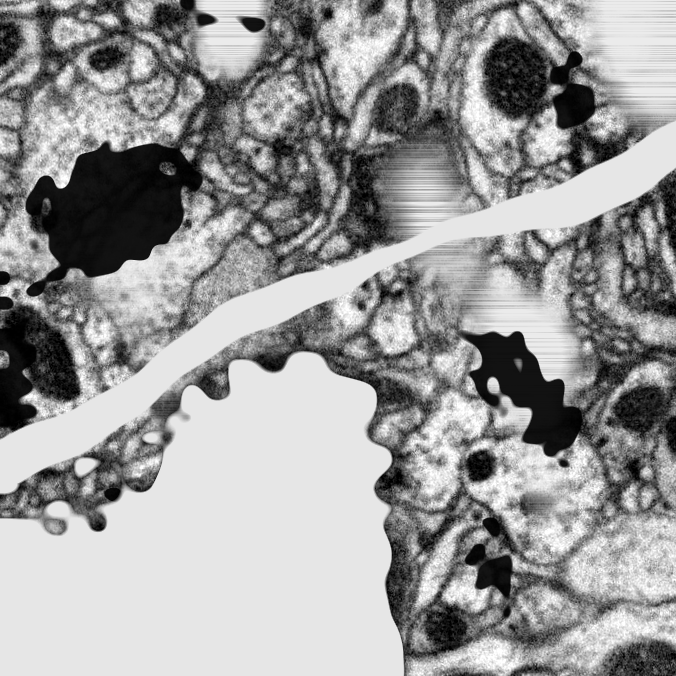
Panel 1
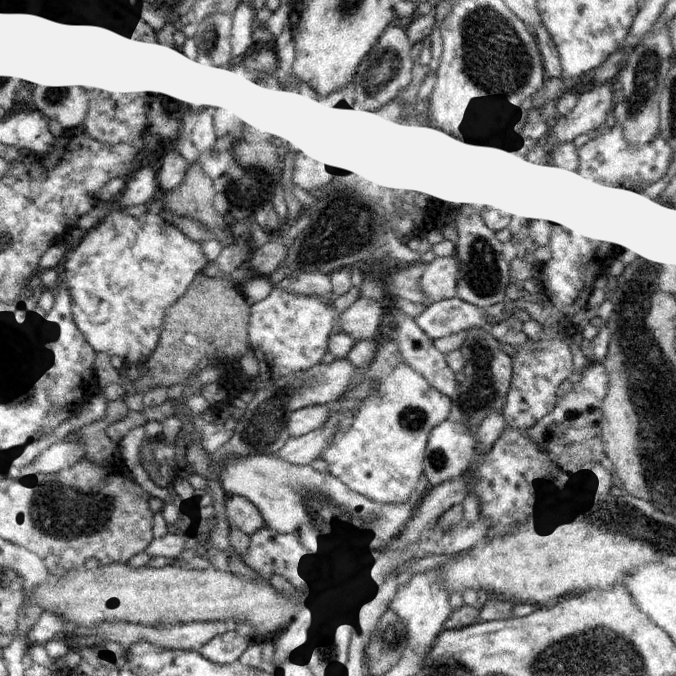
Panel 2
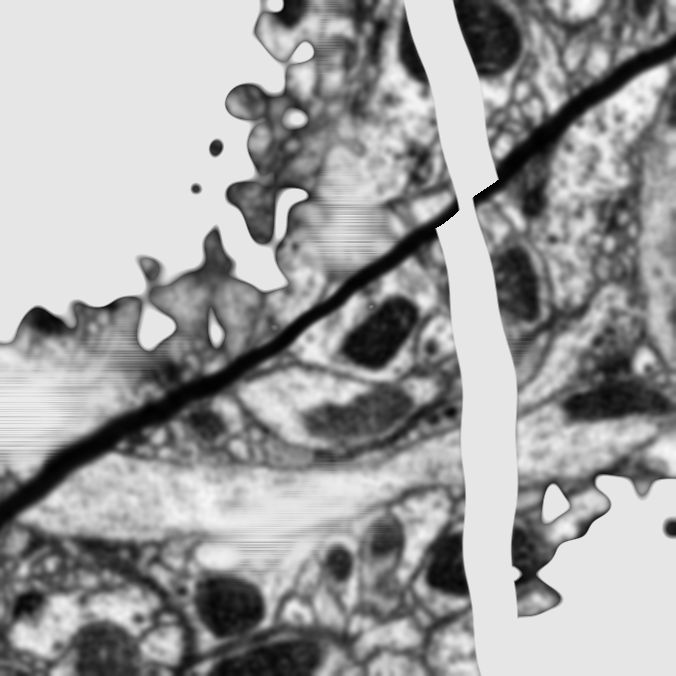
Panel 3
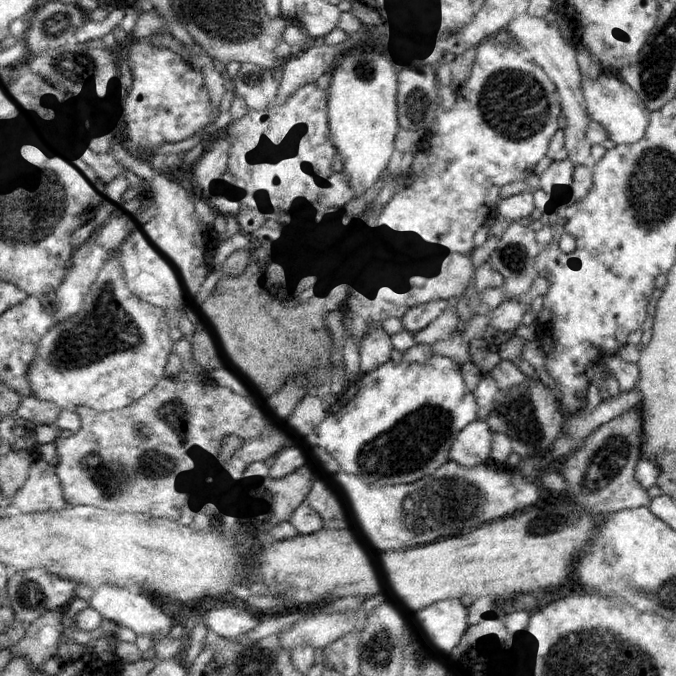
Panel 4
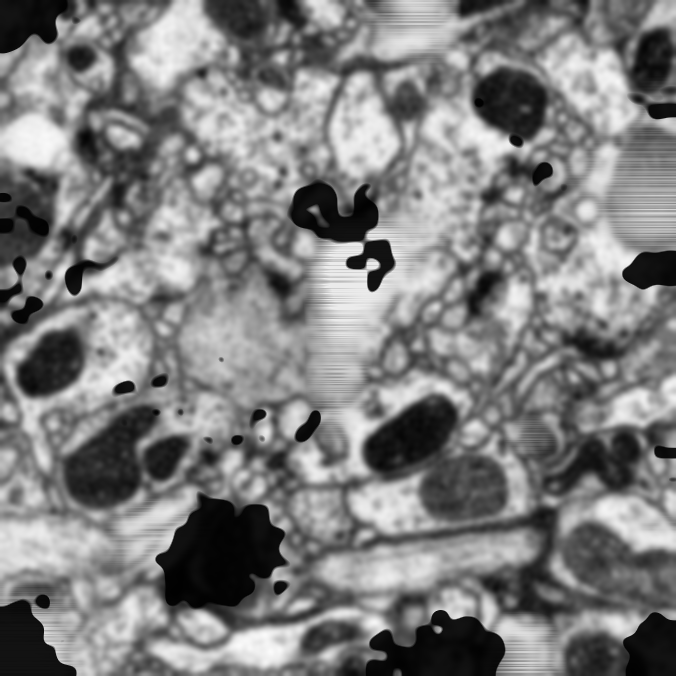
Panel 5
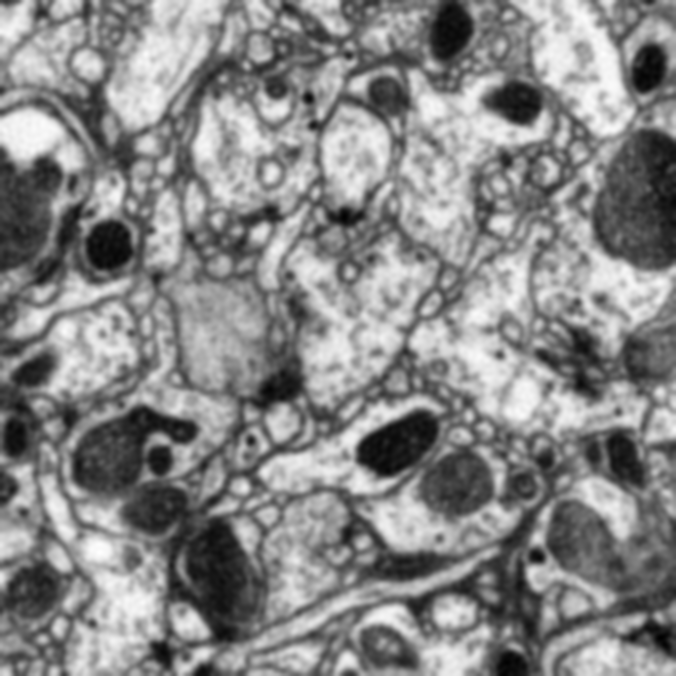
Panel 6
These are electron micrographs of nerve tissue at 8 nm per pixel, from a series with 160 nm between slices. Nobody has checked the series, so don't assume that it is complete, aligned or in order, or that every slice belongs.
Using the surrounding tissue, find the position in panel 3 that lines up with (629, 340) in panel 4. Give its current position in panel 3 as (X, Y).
(617, 218)

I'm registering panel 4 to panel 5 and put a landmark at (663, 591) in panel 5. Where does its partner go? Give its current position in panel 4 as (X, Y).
(655, 597)

